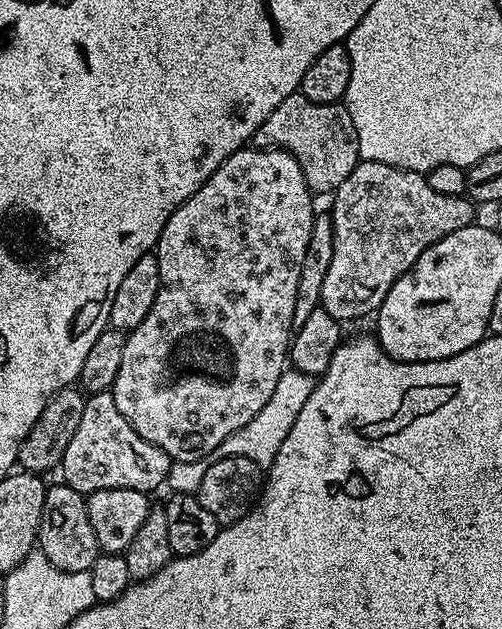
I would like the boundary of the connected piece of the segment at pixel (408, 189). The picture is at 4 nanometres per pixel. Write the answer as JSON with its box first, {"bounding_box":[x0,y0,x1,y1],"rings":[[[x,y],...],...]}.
{"bounding_box":[319,161,476,324],"rings":[[[360,161],[333,192],[334,198],[335,203],[329,211],[333,224],[333,261],[329,263],[329,272],[325,272],[325,284],[321,284],[319,304],[340,324],[363,318],[366,314],[374,315],[385,300],[389,288],[393,288],[395,281],[411,269],[425,248],[437,244],[437,240],[449,236],[449,232],[457,232],[457,228],[465,228],[476,221],[476,207],[470,198],[441,196],[441,192],[429,188],[424,175],[398,170],[395,166],[380,162]]]}

